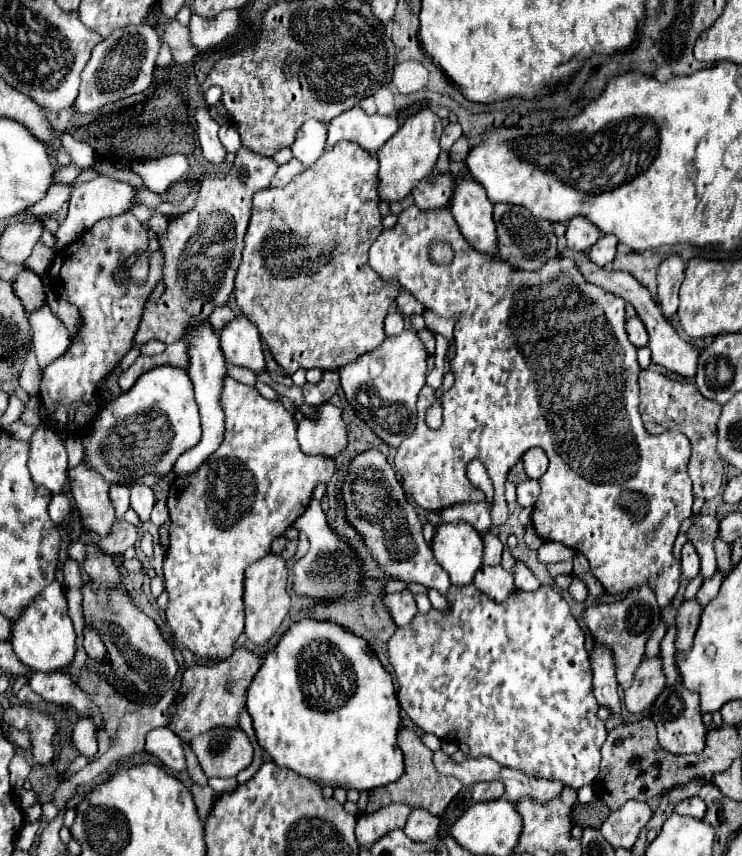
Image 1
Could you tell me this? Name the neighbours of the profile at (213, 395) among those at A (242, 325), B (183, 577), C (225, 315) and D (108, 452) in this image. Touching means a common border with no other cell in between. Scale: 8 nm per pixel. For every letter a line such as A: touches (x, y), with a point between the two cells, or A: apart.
A: touches (222, 349)
B: touches (223, 435)
C: touches (212, 328)
D: touches (199, 418)

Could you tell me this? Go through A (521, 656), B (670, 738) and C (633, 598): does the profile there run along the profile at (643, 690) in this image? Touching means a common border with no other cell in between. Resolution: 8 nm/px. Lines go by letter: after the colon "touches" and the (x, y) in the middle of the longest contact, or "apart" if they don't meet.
A: apart
B: touches (657, 697)
C: touches (634, 675)

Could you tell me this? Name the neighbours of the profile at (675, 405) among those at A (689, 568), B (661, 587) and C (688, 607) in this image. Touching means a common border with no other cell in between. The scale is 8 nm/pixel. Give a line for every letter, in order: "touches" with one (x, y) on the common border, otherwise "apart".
A: apart
B: touches (664, 432)
C: apart

